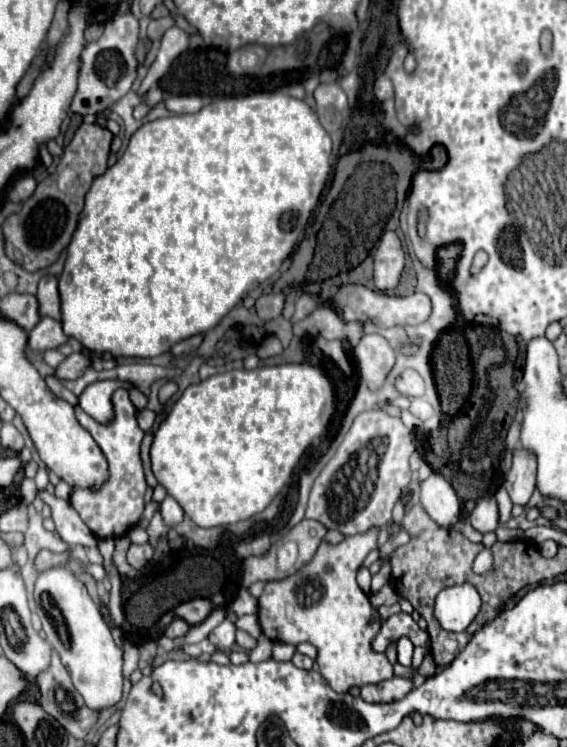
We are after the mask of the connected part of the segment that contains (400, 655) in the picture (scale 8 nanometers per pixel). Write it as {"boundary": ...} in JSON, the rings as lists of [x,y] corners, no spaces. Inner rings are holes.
{"boundary":[[[401,637],[397,641],[397,661],[405,667],[411,665],[411,657],[413,657],[413,643],[409,641],[409,637]]]}

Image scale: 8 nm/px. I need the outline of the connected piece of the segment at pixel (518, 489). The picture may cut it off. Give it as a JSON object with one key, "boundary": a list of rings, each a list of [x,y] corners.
{"boundary":[[[523,447],[513,449],[513,467],[505,475],[505,489],[511,495],[513,503],[527,505],[533,491],[535,491],[535,475],[537,475],[537,461],[533,459],[531,451]]]}

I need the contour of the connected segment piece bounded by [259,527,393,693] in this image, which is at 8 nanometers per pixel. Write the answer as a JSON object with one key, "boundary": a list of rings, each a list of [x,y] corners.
{"boundary":[[[373,527],[365,535],[345,537],[337,545],[323,539],[305,567],[281,581],[267,581],[259,597],[259,625],[263,633],[275,643],[313,643],[319,649],[319,671],[337,693],[393,677],[393,667],[385,653],[371,649],[379,623],[369,623],[369,619],[377,613],[355,579],[369,551],[379,547],[377,535],[377,527]]]}

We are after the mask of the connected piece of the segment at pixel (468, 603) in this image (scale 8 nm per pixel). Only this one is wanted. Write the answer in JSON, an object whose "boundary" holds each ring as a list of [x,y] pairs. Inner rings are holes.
{"boundary":[[[469,583],[443,589],[435,601],[435,617],[446,631],[464,631],[479,609],[481,597]]]}

